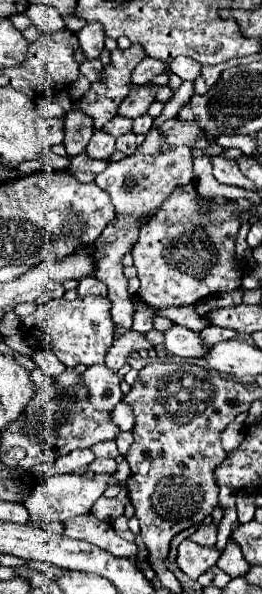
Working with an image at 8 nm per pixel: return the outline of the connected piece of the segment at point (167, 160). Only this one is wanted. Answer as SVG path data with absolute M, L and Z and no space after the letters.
M169 119L161 127L153 127L143 145L129 157L121 161L111 161L109 167L97 175L95 183L101 189L109 191L111 201L117 211L117 219L105 227L103 235L95 241L95 263L97 271L95 277L109 287L109 299L113 303L113 323L121 327L131 327L133 323L133 303L127 291L128 279L123 275L121 257L135 245L139 237L141 219L149 213L155 213L171 191L191 183L193 179L193 157L191 157L191 143L197 137L209 137L197 123L183 123L179 119Z

